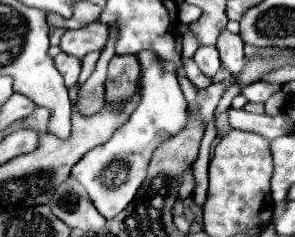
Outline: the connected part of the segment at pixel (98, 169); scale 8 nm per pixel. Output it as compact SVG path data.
M140 51L138 61L142 67L140 107L136 107L130 119L120 129L116 129L116 133L106 143L90 149L72 167L72 177L76 177L84 185L88 197L92 199L100 215L104 215L104 219L116 217L126 207L126 201L132 201L132 197L136 195L136 189L144 181L150 155L162 141L160 133L176 135L186 127L188 103L184 101L184 95L176 81L176 73L164 71L164 67L160 67L160 57L154 55L154 51Z

